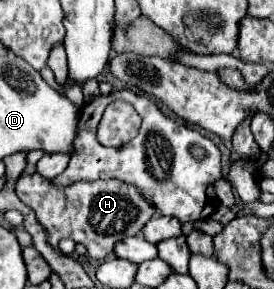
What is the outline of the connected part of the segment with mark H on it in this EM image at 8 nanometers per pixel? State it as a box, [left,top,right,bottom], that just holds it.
[17,173,155,259]

